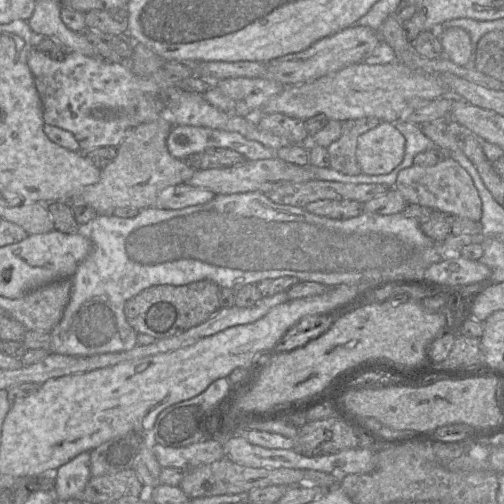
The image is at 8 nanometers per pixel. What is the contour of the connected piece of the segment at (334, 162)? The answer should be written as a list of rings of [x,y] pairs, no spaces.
[[[362,118],[342,122],[341,136],[326,149],[329,168],[345,175],[358,175],[362,171],[356,160],[358,137],[375,128],[381,121],[377,118]]]

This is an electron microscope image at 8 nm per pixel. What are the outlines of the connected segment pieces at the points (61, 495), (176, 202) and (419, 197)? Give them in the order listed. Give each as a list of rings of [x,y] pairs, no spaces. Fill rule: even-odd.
[[[82,452],[57,469],[54,490],[58,500],[80,500],[90,478],[90,453]]]
[[[178,184],[167,188],[157,199],[157,208],[178,210],[189,206],[204,204],[212,200],[215,193],[205,188],[188,184]]]
[[[446,157],[433,166],[413,165],[398,173],[396,189],[407,202],[428,207],[433,211],[452,214],[479,222],[482,215],[482,202],[471,176],[455,160]]]

